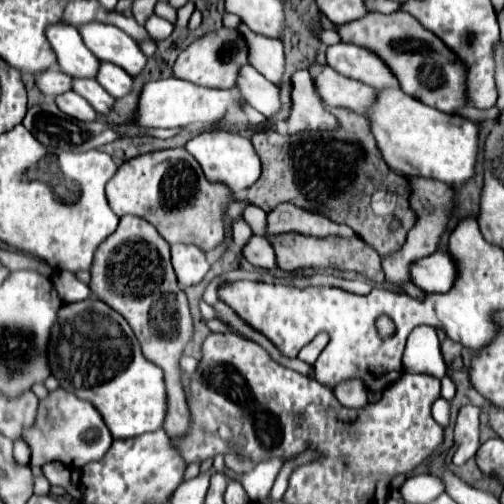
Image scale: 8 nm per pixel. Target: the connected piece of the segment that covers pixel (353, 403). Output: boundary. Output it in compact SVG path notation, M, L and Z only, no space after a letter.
M347 379L335 387L335 397L345 407L363 407L367 403L367 387L361 379Z

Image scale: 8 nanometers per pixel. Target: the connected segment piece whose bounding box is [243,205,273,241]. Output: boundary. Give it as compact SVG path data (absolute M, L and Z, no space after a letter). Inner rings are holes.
M247 205L245 211L243 211L243 219L247 221L247 225L251 227L251 231L253 231L255 235L265 237L267 241L273 237L273 235L267 231L267 213L261 211L257 205Z

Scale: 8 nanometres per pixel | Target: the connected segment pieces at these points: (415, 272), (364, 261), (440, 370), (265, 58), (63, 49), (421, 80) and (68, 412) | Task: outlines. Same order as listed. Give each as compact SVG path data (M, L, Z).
M441 249L411 267L411 279L427 293L447 293L457 279L457 263L447 249Z
M283 233L271 239L271 245L277 253L277 265L283 271L297 271L305 267L337 267L341 271L355 271L365 275L375 283L385 283L385 273L381 267L381 257L359 237L343 239L343 237L305 237L299 233Z
M421 325L411 331L403 353L403 367L409 373L427 373L439 379L447 373L441 345L433 327Z
M243 23L239 25L239 31L245 33L245 39L249 41L251 65L271 83L281 85L285 81L285 61L287 61L281 39L269 39L269 37L257 35L247 27L243 27Z
M55 25L47 29L47 39L57 53L57 63L63 73L77 79L95 79L101 61L85 47L73 25Z
M405 11L397 13L367 13L365 17L345 23L339 27L341 41L359 43L377 55L391 67L391 71L397 75L401 89L419 99L421 103L435 107L443 113L455 113L469 105L467 101L467 67L465 61L459 59L459 55L445 47L445 43L429 29L425 29L413 15Z
M65 389L51 391L49 397L39 403L37 421L31 429L27 429L21 435L21 439L27 441L27 445L31 447L33 465L41 467L49 461L61 461L67 467L71 465L71 469L81 469L85 463L101 459L113 443L111 433L109 433L107 425L103 423L101 413L89 401L79 399L77 395L73 395L71 391L65 391Z

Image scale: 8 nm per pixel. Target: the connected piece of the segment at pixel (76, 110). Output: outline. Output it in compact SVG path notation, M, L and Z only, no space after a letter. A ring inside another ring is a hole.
M67 91L67 93L59 95L55 99L55 103L65 115L71 115L79 121L95 121L97 119L97 113L93 111L93 107L81 95L77 95L75 91Z

